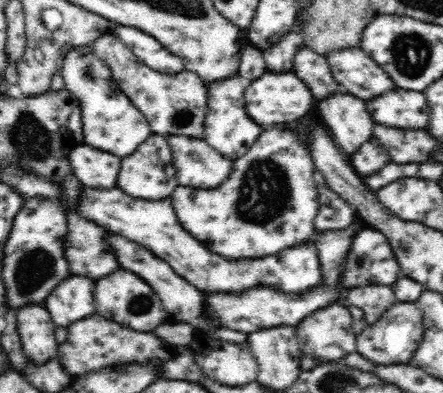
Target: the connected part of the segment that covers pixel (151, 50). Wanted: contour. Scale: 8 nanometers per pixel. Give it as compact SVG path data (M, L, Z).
M115 24L112 31L135 56L147 66L163 74L174 75L186 70L183 59L167 50L155 37L139 29Z

